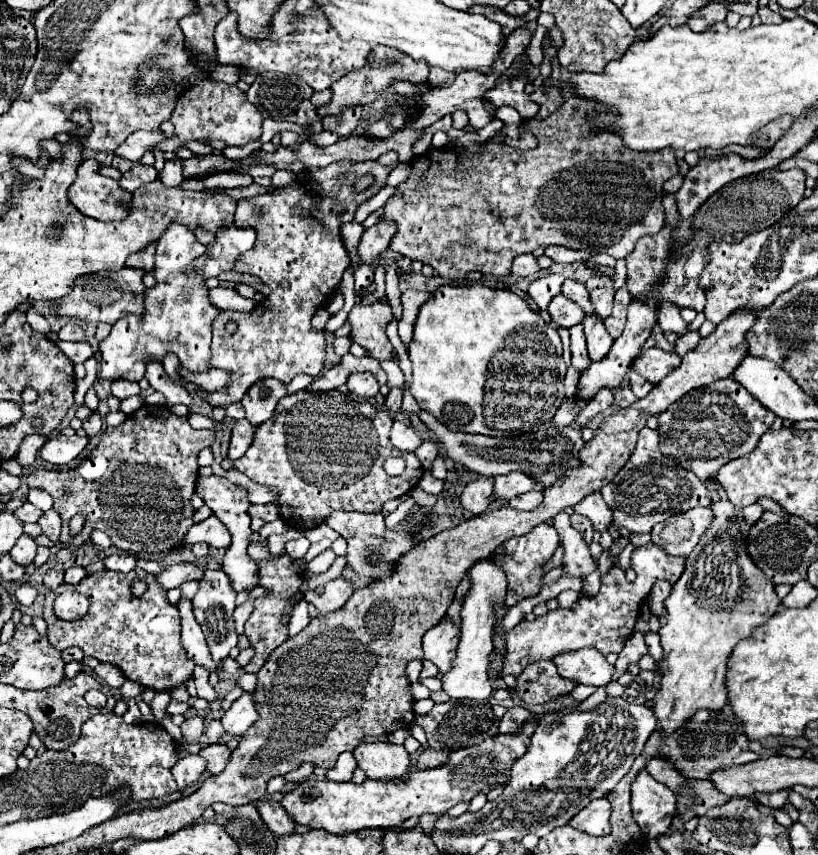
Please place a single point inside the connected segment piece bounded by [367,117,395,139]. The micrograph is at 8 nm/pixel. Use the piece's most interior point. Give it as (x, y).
(381, 129)

